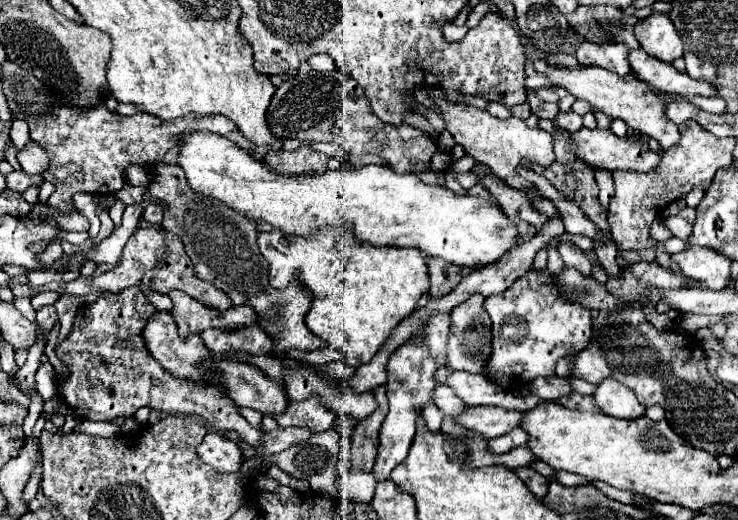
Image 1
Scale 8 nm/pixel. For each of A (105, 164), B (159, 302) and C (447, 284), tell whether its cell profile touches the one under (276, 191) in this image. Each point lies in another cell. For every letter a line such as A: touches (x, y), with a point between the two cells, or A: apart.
A: touches (198, 130)
B: apart
C: touches (444, 259)

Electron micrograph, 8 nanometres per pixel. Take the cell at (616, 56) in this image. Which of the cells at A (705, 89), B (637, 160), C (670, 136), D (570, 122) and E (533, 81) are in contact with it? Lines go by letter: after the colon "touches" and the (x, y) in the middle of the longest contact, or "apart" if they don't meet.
A: touches (628, 62)
B: apart
C: touches (608, 69)
D: apart
E: apart

